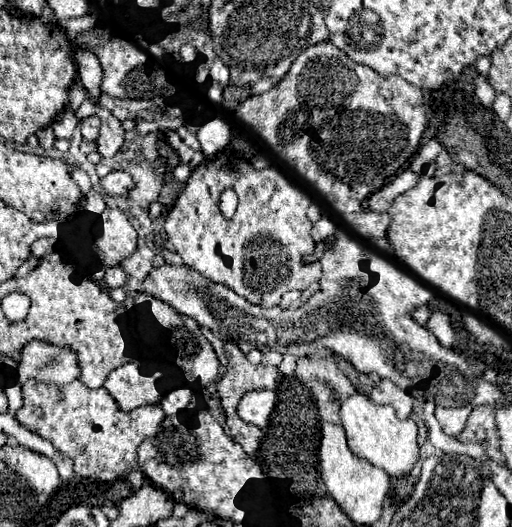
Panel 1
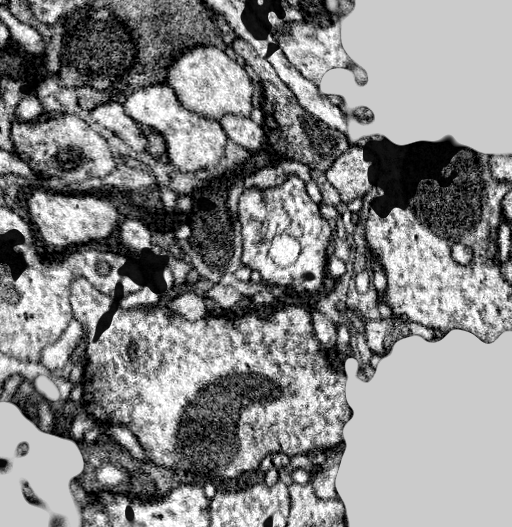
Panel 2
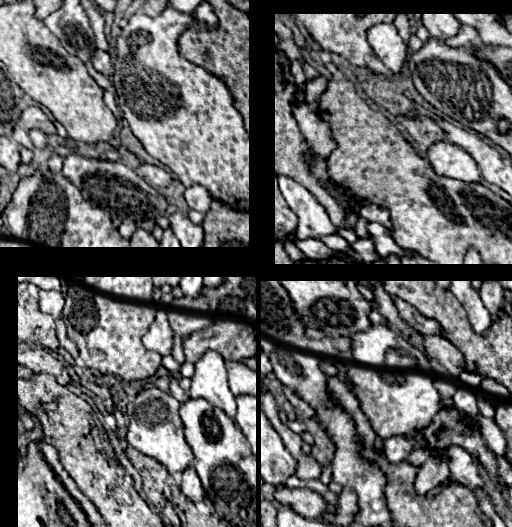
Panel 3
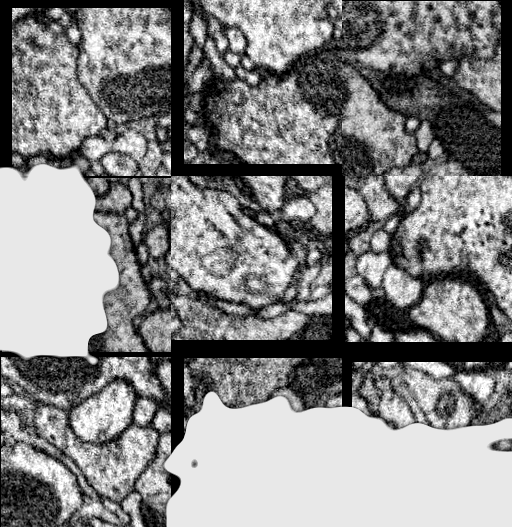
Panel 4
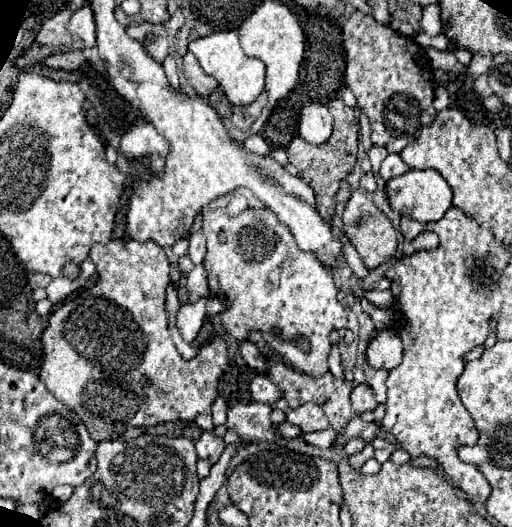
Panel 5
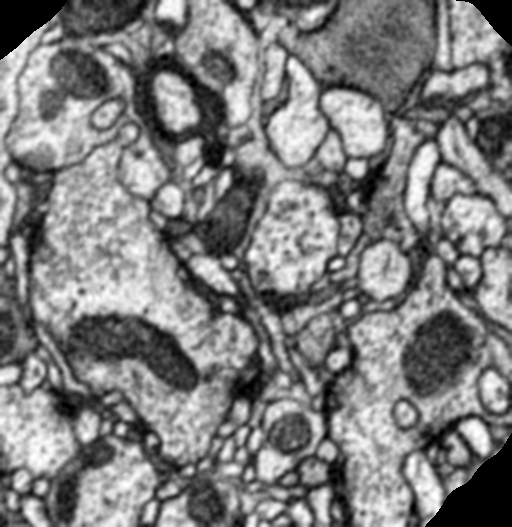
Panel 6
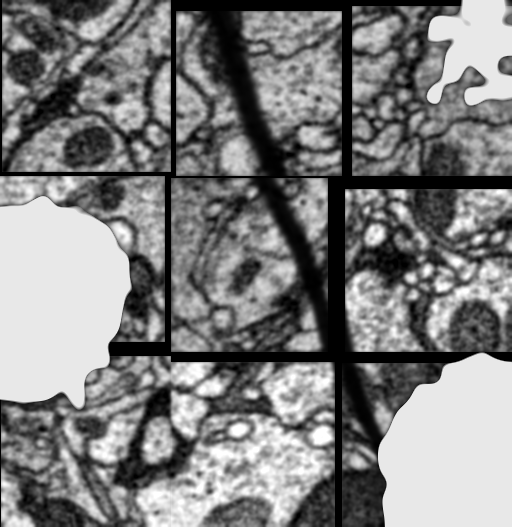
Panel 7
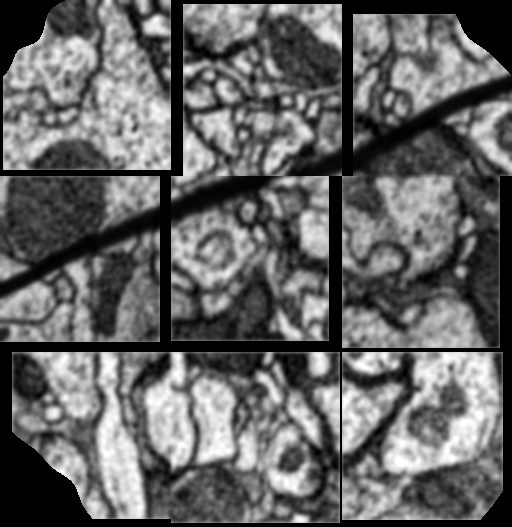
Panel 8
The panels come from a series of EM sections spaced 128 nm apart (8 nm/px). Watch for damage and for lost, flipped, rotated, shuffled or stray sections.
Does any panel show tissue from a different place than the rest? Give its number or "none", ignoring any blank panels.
3

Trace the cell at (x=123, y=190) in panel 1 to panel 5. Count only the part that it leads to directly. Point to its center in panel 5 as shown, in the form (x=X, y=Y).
(x=362, y=396)

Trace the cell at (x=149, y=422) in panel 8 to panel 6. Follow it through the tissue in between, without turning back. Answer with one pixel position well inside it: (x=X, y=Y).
(x=358, y=118)

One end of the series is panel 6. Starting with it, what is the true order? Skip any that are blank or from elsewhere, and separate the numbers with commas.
6, 2, 8, 4, 7, 5, 1

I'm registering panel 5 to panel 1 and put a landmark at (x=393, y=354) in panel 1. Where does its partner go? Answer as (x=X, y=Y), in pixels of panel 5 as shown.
(x=183, y=115)

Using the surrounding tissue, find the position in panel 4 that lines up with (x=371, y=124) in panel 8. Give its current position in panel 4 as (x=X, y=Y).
(x=223, y=66)

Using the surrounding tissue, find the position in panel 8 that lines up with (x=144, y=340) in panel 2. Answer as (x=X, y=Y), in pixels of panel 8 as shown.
(x=377, y=247)

